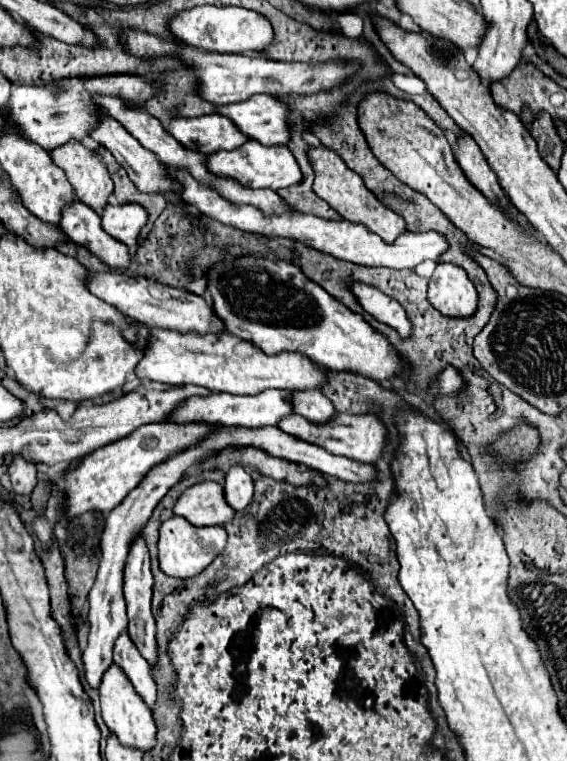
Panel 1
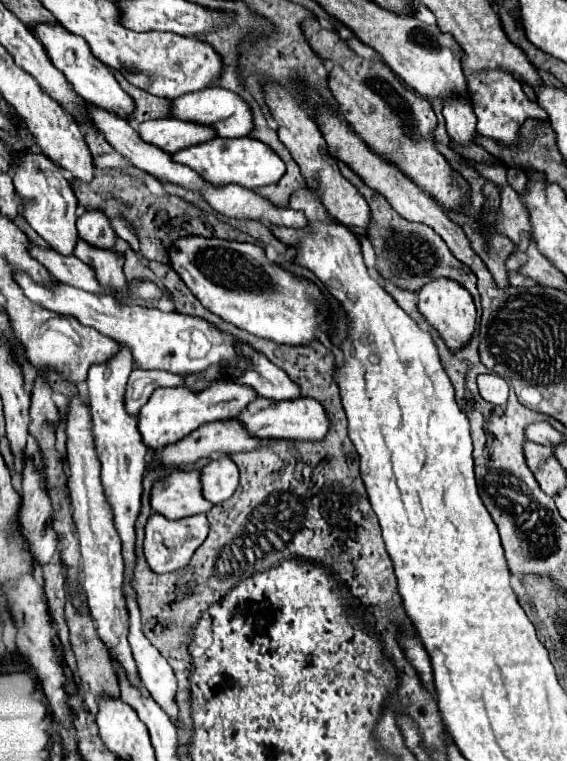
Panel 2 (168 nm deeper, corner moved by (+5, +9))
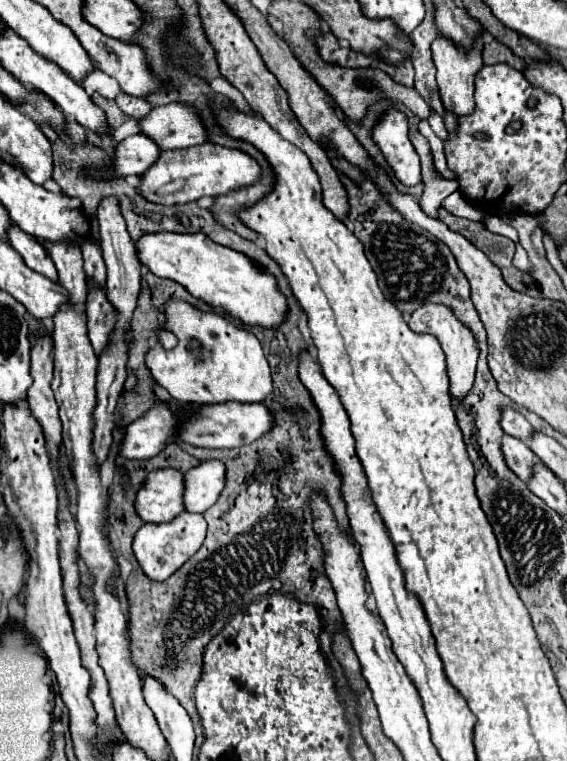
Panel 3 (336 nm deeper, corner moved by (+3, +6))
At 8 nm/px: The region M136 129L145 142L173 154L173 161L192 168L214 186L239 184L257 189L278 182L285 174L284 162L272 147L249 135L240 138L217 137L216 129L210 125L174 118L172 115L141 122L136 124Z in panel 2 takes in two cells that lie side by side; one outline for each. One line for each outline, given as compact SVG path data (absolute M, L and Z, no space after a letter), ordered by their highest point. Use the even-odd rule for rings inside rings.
M158 118L136 124L137 133L145 142L158 146L161 150L176 154L189 146L196 146L217 137L216 129L188 120Z
M249 135L240 138L214 137L208 142L204 141L202 144L176 152L173 161L192 168L201 178L214 186L239 184L246 188L257 189L278 182L285 174L284 162L272 147Z

